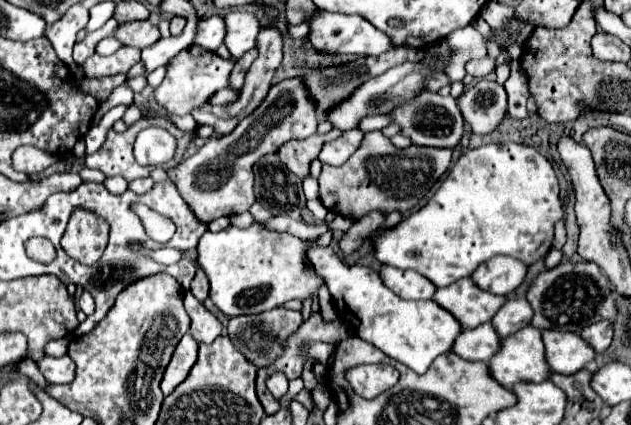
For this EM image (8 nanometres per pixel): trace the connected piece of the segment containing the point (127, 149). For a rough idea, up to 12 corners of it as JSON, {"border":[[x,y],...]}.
{"border":[[149,119],[125,133],[109,131],[103,147],[85,167],[127,181],[149,177],[133,157],[135,137]]}

